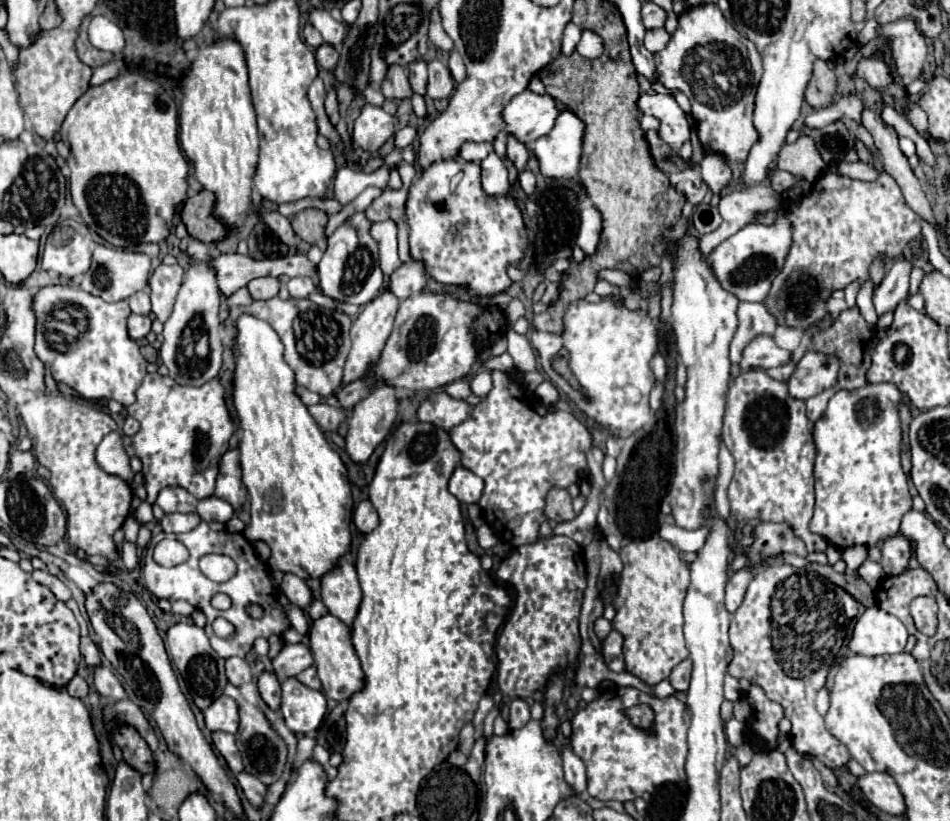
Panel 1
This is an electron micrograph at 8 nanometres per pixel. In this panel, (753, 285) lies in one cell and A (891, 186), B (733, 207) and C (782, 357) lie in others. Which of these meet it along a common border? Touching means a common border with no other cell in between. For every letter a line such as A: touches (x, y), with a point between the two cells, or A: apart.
A: touches (788, 251)
B: touches (729, 236)
C: apart

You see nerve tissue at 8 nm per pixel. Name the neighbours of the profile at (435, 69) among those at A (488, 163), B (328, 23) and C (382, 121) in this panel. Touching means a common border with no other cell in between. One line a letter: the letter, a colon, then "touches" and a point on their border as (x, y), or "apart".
A: apart
B: apart
C: apart

